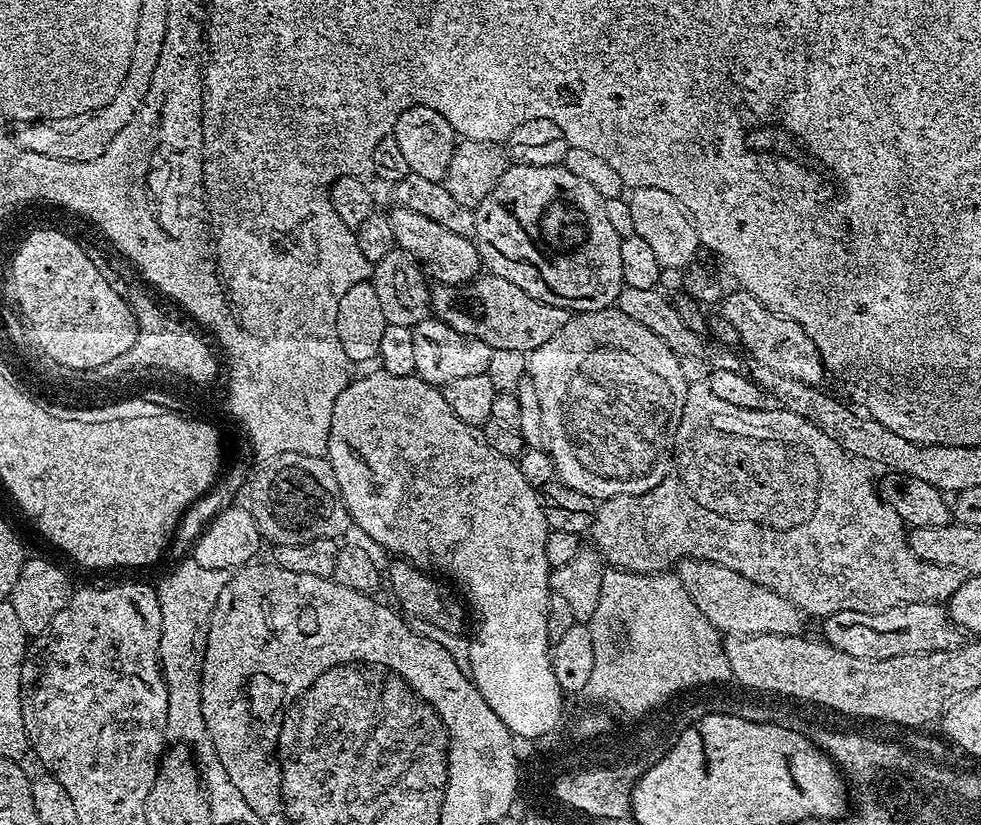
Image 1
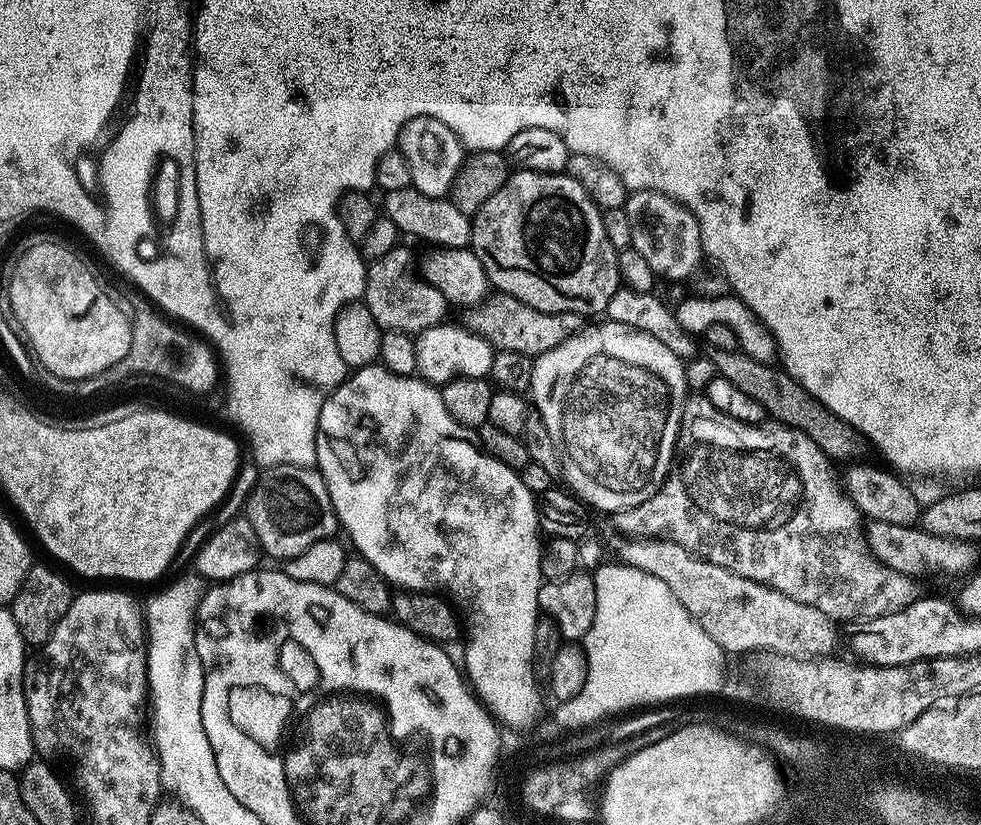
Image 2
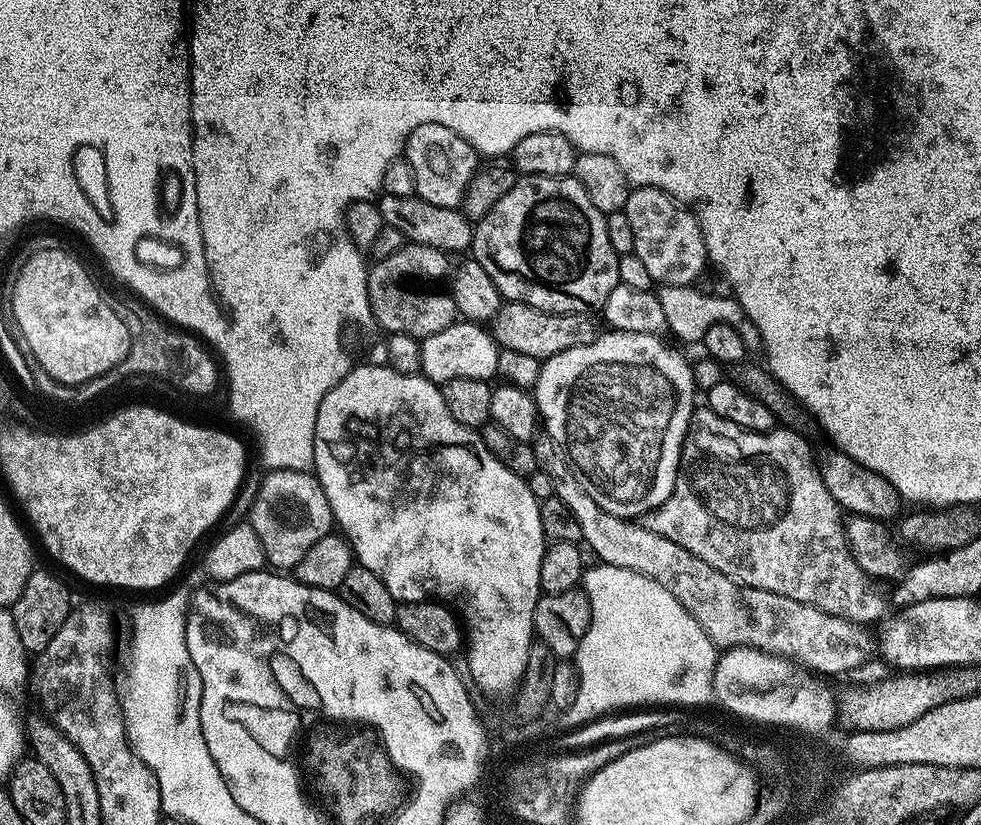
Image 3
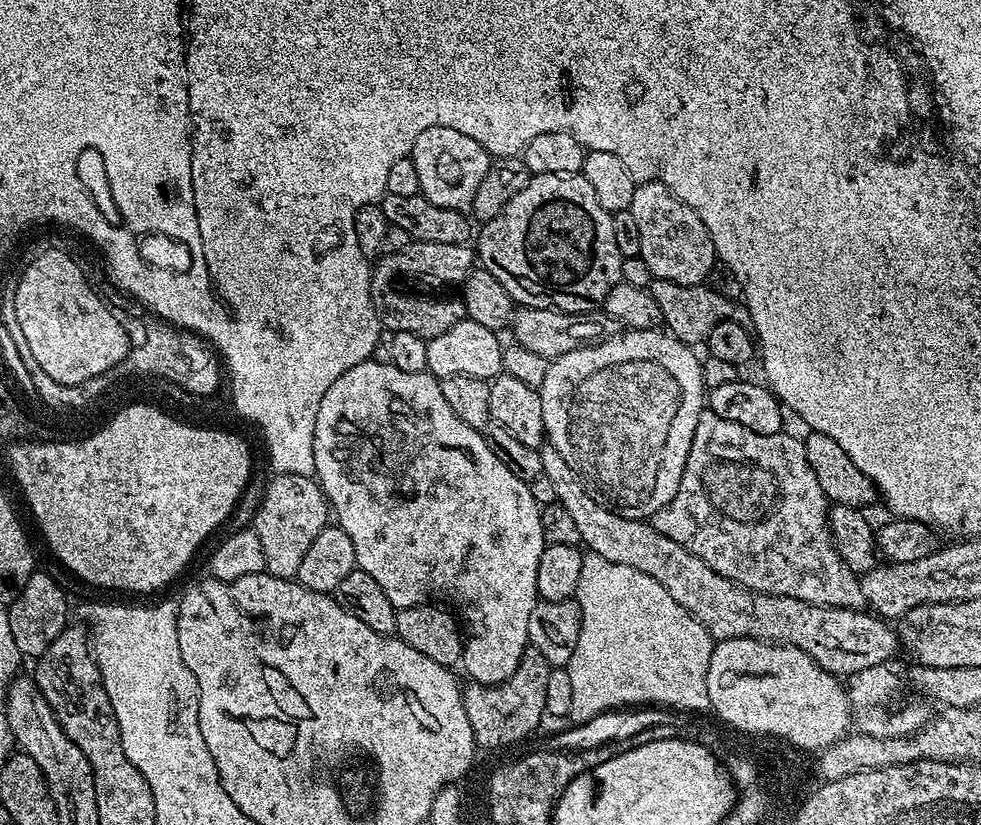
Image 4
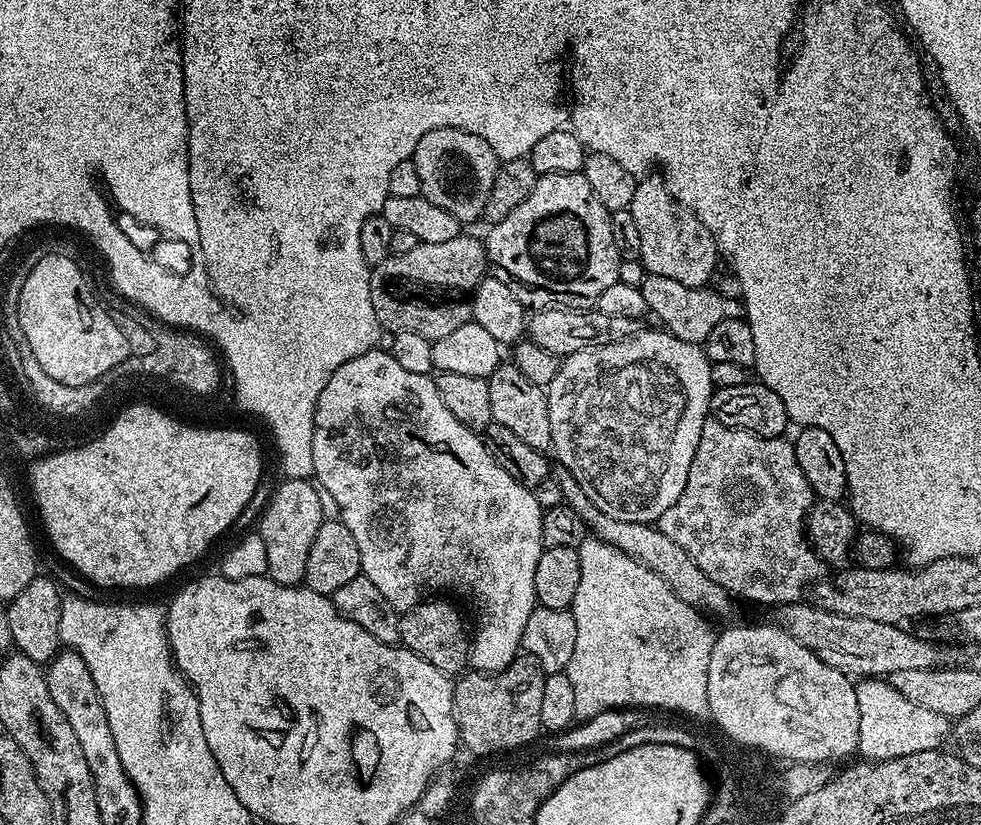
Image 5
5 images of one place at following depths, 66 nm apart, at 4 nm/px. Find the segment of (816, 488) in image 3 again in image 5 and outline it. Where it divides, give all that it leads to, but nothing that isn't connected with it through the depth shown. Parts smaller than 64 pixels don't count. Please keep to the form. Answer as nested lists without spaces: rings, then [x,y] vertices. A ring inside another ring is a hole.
[[[709,418],[704,421],[702,426],[702,438],[698,438],[698,450],[694,450],[694,462],[690,462],[690,474],[686,478],[686,486],[682,490],[678,502],[674,502],[674,506],[670,506],[670,510],[666,510],[666,514],[660,516],[658,527],[662,534],[666,534],[666,538],[670,538],[670,542],[678,542],[678,546],[682,546],[682,550],[686,550],[686,554],[690,554],[690,558],[694,558],[694,562],[698,566],[698,570],[702,570],[702,574],[706,574],[714,582],[718,582],[718,586],[725,588],[733,597],[741,596],[742,599],[753,600],[756,604],[783,606],[799,601],[803,597],[800,595],[808,587],[809,591],[813,585],[825,579],[826,565],[820,555],[812,549],[806,535],[808,511],[811,510],[813,503],[814,495],[810,482],[805,480],[802,467],[799,466],[798,458],[795,457],[795,446],[791,439],[779,436],[762,438],[741,428],[722,426],[722,422]],[[732,480],[736,480],[736,484],[740,484],[740,480],[752,480],[752,484],[756,484],[756,488],[764,488],[764,492],[760,492],[760,500],[756,500],[756,504],[744,504],[744,508],[740,508],[740,512],[736,512],[736,492],[732,492],[732,496],[728,496],[728,492],[724,492],[724,484],[732,484]]]

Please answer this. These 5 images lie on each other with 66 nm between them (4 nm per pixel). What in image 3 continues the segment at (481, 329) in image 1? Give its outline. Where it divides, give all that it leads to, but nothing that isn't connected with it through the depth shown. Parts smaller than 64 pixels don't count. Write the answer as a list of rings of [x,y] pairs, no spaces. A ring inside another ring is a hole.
[[[504,302],[501,303],[499,311],[491,321],[490,331],[501,348],[518,350],[522,354],[530,354],[530,358],[538,358],[543,362],[549,356],[572,348],[576,344],[585,344],[587,340],[597,335],[598,328],[595,328],[588,320],[591,319],[584,314],[543,312],[525,304]]]

